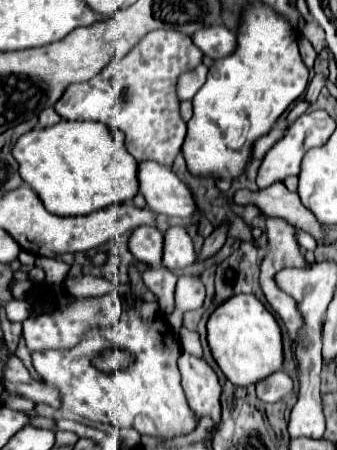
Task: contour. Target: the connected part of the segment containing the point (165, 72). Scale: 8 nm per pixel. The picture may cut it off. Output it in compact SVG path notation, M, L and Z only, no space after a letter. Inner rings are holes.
M152 30L126 58L114 58L96 78L76 86L70 84L54 108L62 118L74 120L76 88L76 118L98 120L108 124L112 133L122 132L126 136L126 148L136 160L154 160L162 166L172 166L186 136L176 82L180 74L194 70L202 60L202 50L188 34L180 34L178 30Z

